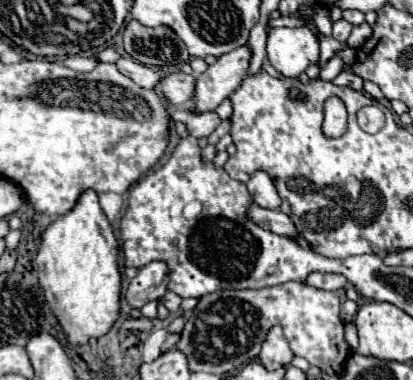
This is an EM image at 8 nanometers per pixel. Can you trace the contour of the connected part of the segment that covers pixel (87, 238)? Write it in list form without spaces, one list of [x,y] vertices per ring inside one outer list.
[[[85,191],[67,215],[45,229],[37,253],[39,283],[69,343],[87,345],[91,339],[109,333],[119,319],[121,273],[117,261],[119,243],[99,207],[95,191]]]

